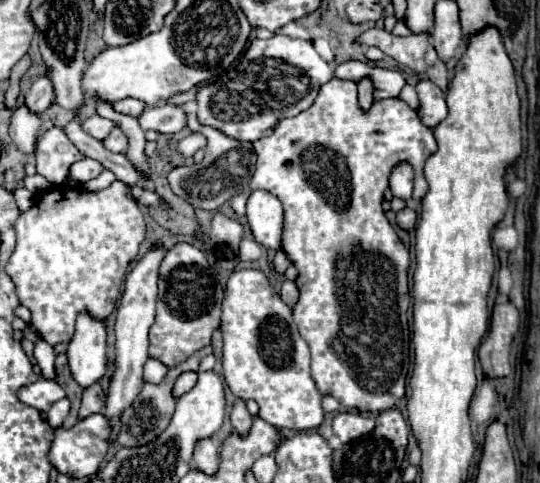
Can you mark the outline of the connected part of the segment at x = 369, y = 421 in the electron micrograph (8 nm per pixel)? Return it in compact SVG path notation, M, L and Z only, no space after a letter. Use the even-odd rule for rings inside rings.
M341 412L333 420L333 432L341 438L341 442L351 442L363 434L369 434L375 428L373 418L365 418L359 412Z

